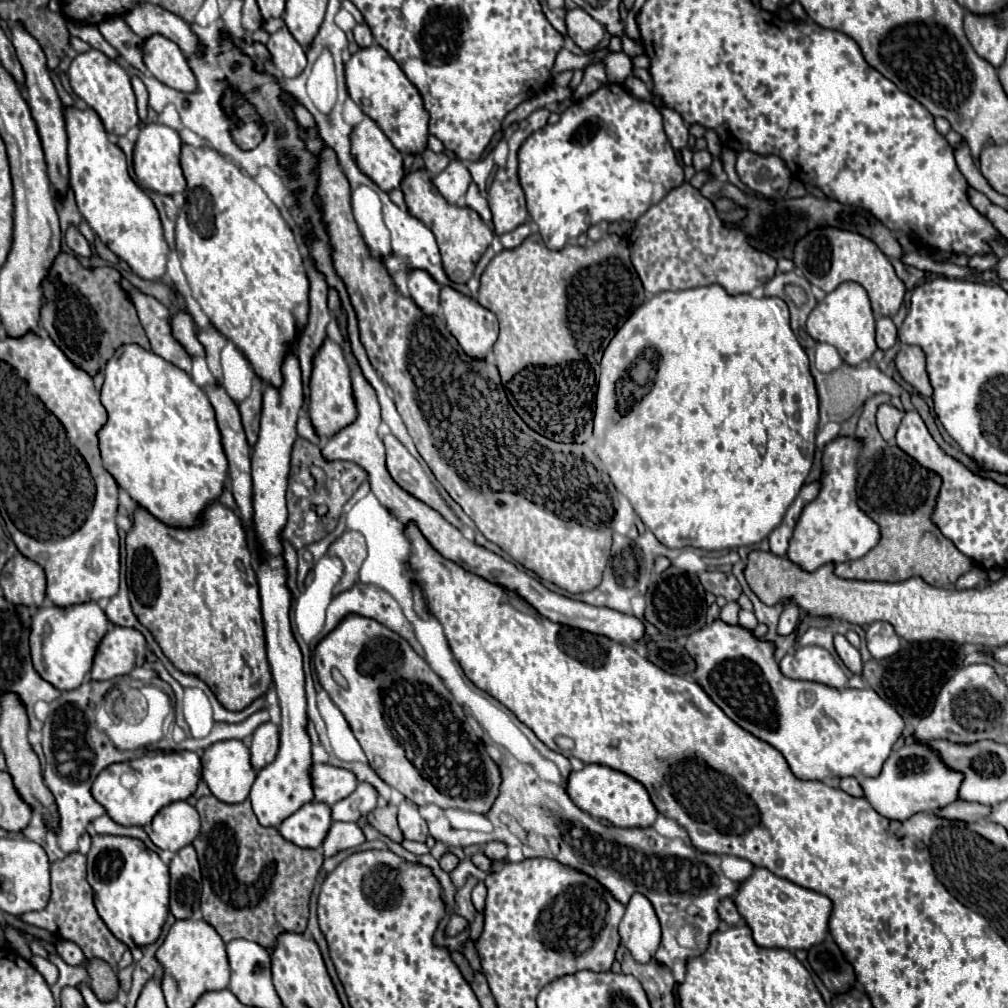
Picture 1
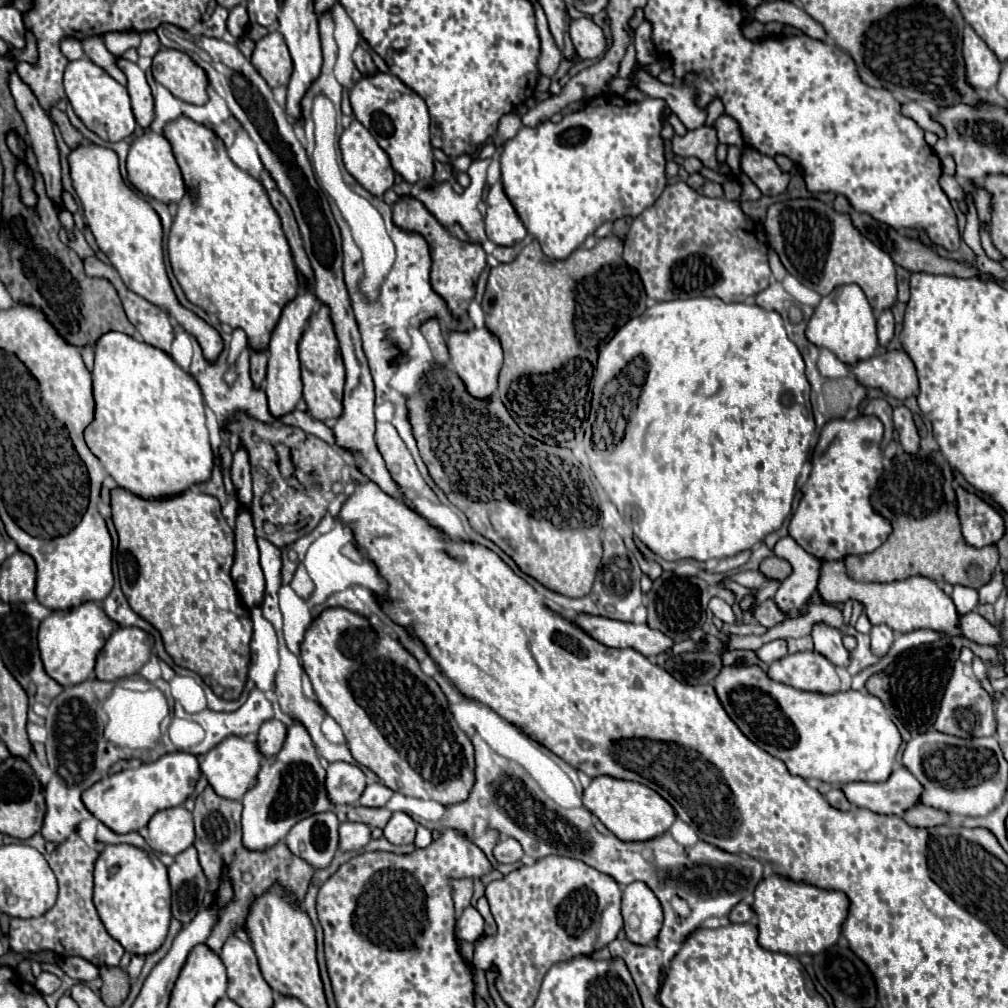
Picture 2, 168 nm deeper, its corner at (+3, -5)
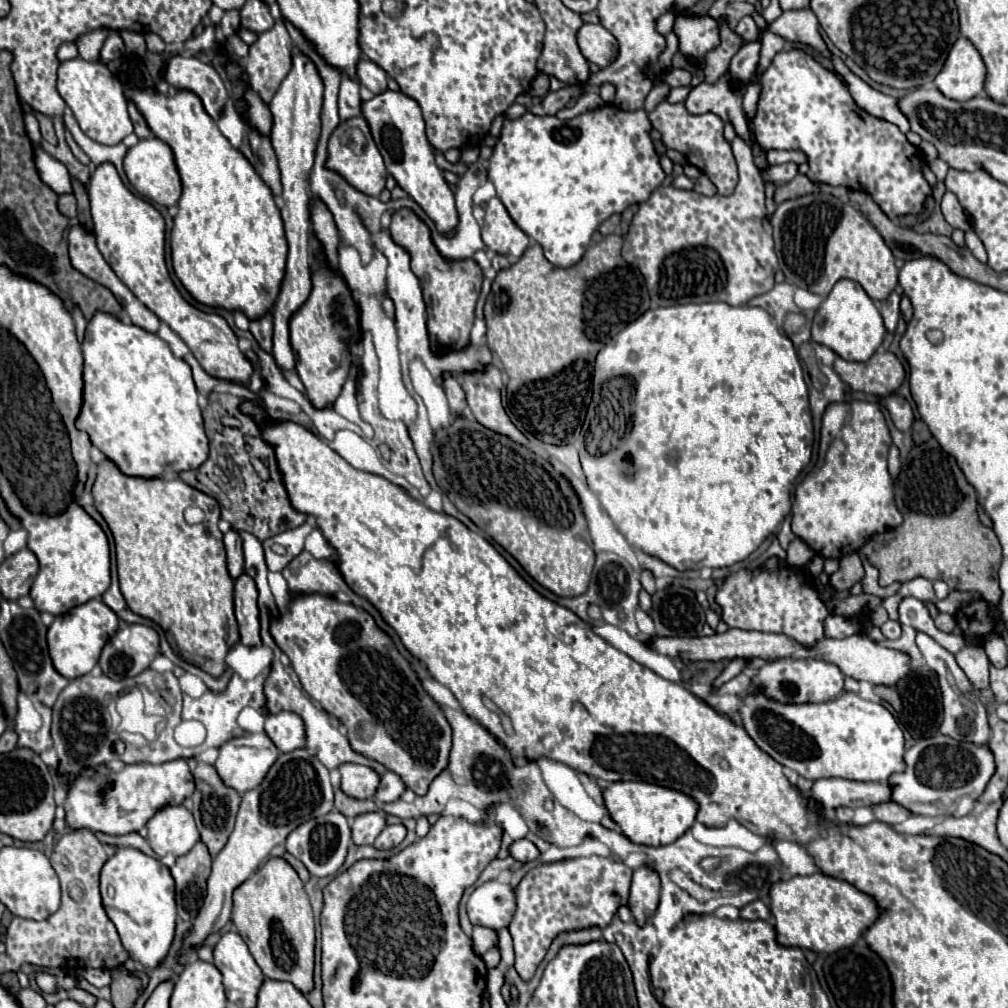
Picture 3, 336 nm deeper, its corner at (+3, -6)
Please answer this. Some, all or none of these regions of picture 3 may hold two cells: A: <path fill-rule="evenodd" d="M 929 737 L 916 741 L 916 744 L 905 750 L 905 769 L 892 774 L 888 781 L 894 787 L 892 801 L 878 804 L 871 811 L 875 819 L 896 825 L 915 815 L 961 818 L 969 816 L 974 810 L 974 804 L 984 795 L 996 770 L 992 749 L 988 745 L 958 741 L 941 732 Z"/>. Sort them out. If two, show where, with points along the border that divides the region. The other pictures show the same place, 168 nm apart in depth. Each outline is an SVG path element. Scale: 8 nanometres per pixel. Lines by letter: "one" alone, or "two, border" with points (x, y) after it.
A: two, border (892, 801), (907, 807), (914, 815)

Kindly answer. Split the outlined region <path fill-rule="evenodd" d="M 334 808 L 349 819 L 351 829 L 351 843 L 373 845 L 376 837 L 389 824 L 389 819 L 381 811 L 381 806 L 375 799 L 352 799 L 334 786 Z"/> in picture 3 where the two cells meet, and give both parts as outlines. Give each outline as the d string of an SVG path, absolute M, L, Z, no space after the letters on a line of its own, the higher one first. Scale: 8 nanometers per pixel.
M338 785L334 786L334 793L334 808L336 811L341 812L346 819L351 820L367 812L381 811L381 806L375 799L352 799L350 796L345 796Z
M382 811L367 812L349 821L351 843L373 845L376 837L389 824L389 819Z

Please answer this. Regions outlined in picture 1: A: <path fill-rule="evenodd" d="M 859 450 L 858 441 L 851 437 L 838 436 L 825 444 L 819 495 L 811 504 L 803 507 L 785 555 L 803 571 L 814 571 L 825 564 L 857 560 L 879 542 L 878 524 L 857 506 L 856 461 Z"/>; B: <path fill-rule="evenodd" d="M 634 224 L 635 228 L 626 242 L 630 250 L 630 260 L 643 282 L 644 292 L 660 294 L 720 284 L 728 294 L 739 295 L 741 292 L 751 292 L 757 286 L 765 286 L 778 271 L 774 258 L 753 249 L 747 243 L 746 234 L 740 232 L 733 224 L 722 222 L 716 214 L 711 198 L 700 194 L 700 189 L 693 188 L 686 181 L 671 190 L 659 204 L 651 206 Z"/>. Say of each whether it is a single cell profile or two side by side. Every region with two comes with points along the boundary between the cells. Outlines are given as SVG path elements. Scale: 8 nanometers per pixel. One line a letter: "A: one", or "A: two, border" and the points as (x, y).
A: one
B: one

